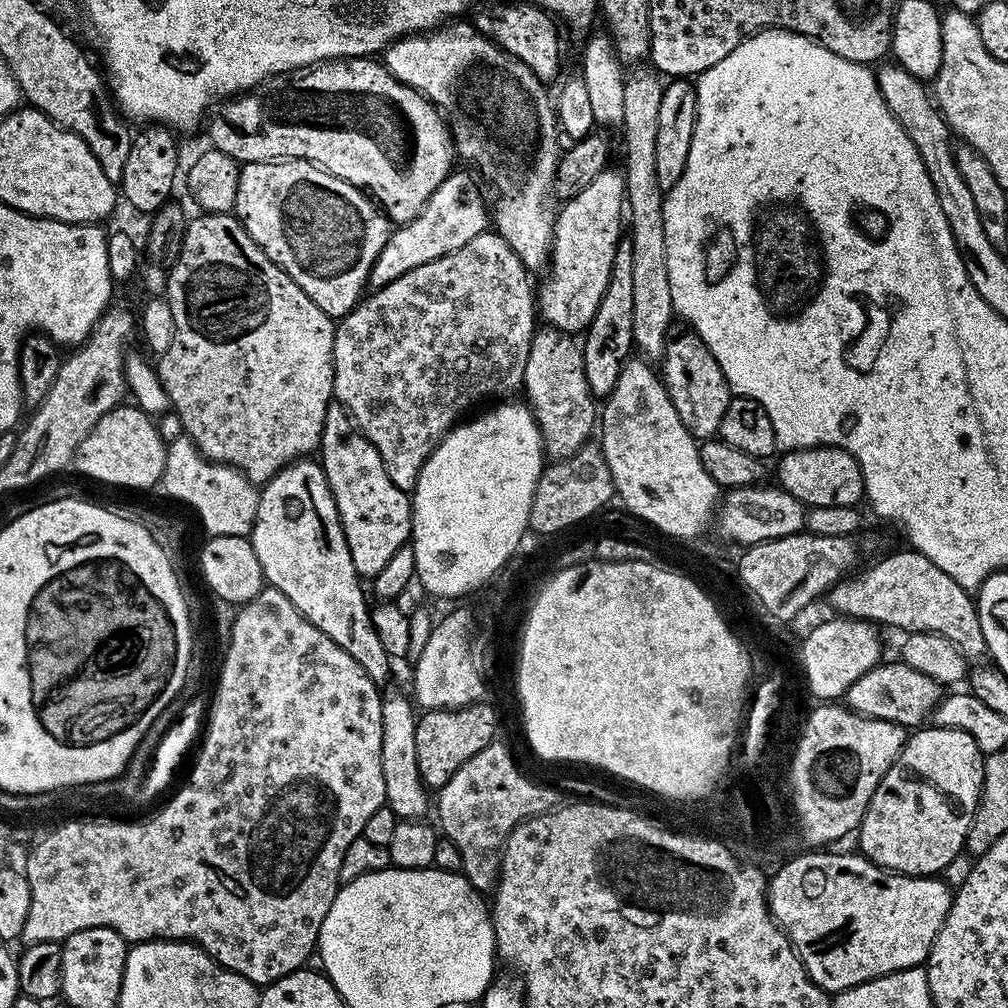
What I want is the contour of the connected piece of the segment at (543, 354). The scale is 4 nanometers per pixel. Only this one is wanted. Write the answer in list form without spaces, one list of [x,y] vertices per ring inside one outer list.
[[[541,327],[530,342],[526,374],[522,385],[523,399],[540,427],[544,455],[553,461],[566,460],[593,439],[598,424],[598,400],[586,382],[584,354],[571,335],[554,328]]]

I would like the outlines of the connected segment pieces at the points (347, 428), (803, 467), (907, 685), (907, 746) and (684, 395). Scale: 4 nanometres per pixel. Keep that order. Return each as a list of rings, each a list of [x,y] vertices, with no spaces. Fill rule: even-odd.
[[[333,402],[326,410],[318,462],[323,466],[326,482],[342,522],[344,537],[354,558],[354,570],[362,578],[377,576],[386,562],[409,543],[412,534],[412,502],[409,493],[398,490],[382,466],[378,450],[357,428],[352,415],[341,404]]]
[[[797,448],[779,457],[779,487],[790,493],[808,508],[818,506],[857,507],[865,499],[864,479],[858,462],[841,448]]]
[[[881,662],[866,670],[846,694],[847,707],[859,716],[869,716],[875,720],[885,720],[901,724],[906,730],[916,730],[931,717],[935,707],[942,699],[942,685],[926,674],[918,674],[903,662],[887,664]],[[924,720],[924,721],[923,721]]]
[[[924,726],[913,731],[905,739],[904,748],[898,754],[896,761],[890,766],[890,770],[886,770],[882,782],[878,782],[878,786],[866,806],[864,817],[858,829],[858,837],[860,836],[859,851],[862,855],[880,868],[887,868],[890,872],[898,872],[906,876],[936,876],[943,873],[947,864],[956,855],[965,851],[966,834],[970,830],[970,822],[976,813],[976,804],[980,801],[980,791],[984,785],[984,758],[985,753],[978,750],[978,742],[974,742],[974,738],[970,738],[970,734],[966,734],[964,730]]]
[[[684,330],[681,336],[674,336],[667,341],[662,355],[664,388],[674,402],[674,410],[678,410],[678,418],[682,418],[682,426],[690,430],[693,438],[698,442],[713,439],[719,433],[734,393],[728,387],[726,374],[722,374],[722,366],[718,366],[714,354],[710,354],[695,332]]]

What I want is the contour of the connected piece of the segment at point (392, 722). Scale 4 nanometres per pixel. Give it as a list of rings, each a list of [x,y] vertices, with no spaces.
[[[386,692],[383,699],[382,768],[387,790],[385,803],[400,819],[417,819],[425,815],[427,808],[429,811],[430,796],[418,774],[417,747],[414,739],[417,721],[415,707],[411,699],[406,694],[405,696],[396,692]]]

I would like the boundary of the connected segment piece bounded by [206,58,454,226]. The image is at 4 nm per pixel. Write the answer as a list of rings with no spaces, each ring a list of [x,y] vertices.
[[[376,58],[326,60],[322,64],[313,64],[310,68],[298,68],[295,72],[282,72],[278,76],[272,76],[264,83],[257,84],[252,91],[223,101],[211,113],[206,124],[207,128],[208,136],[212,139],[210,141],[211,147],[217,148],[222,154],[226,154],[230,158],[234,158],[241,165],[270,162],[271,160],[308,160],[311,164],[318,165],[322,170],[350,182],[356,188],[367,193],[379,205],[389,221],[396,226],[410,223],[426,206],[430,194],[434,194],[434,190],[438,190],[440,183],[448,179],[448,173],[454,168],[454,164],[452,164],[452,160],[454,161],[452,133],[449,132],[444,117],[440,115],[440,110],[433,106],[421,92],[398,82],[398,78],[391,76],[388,69]]]

